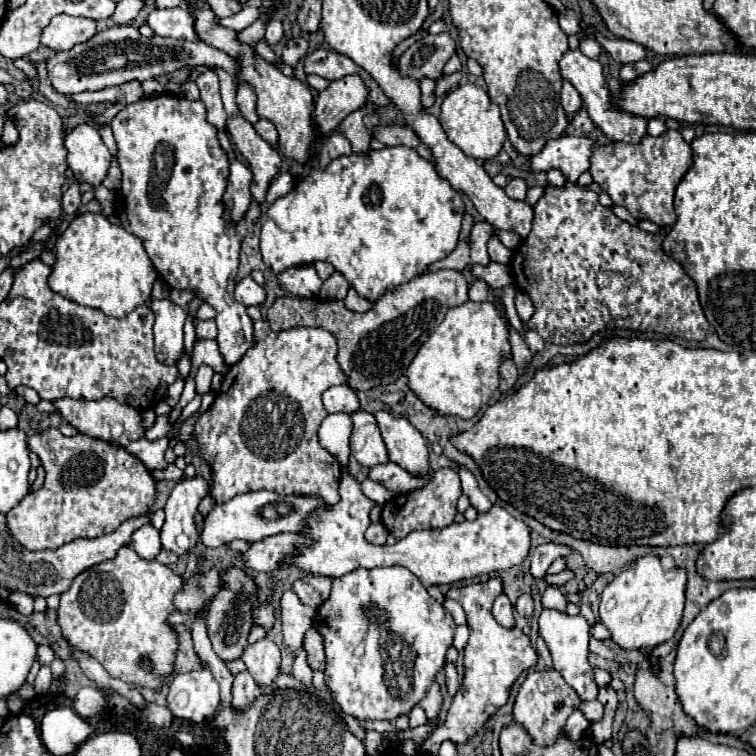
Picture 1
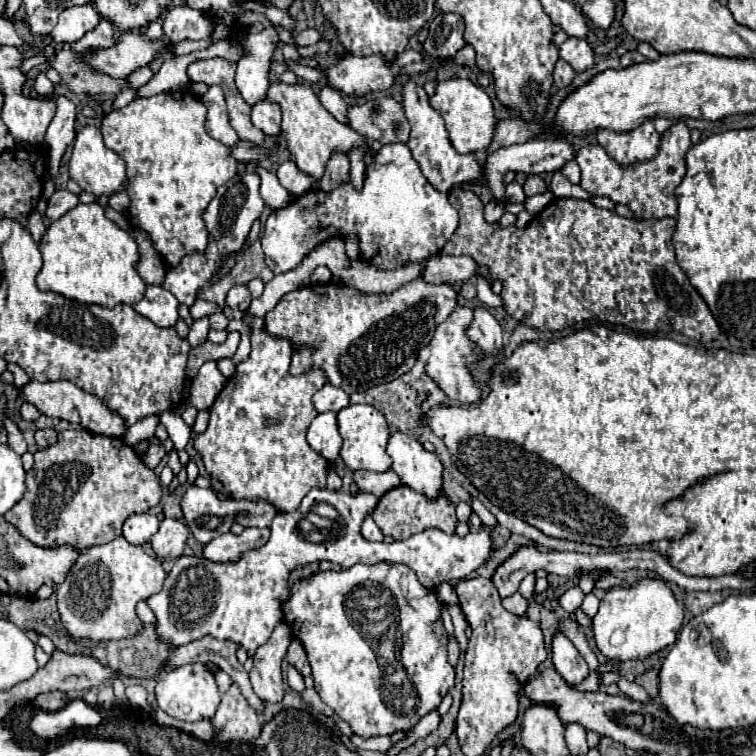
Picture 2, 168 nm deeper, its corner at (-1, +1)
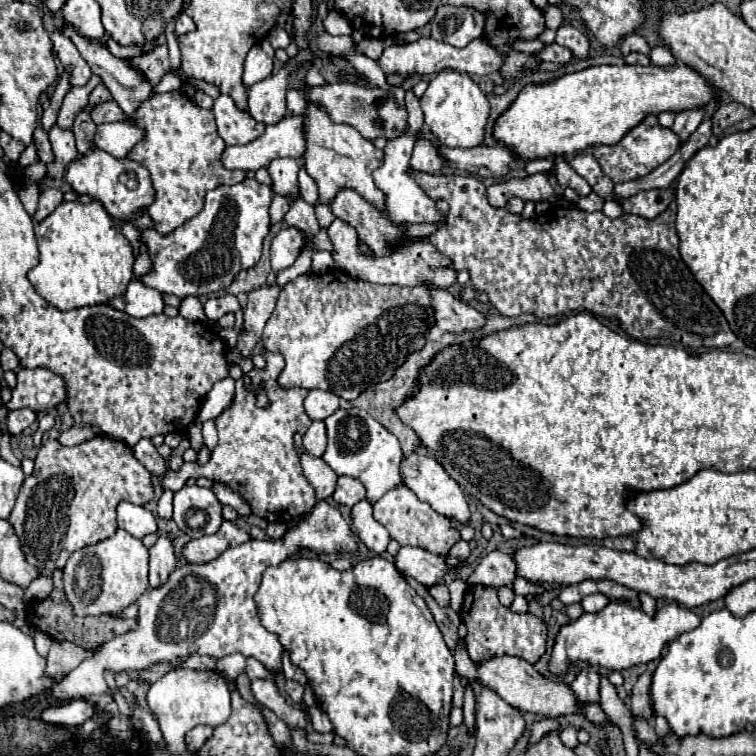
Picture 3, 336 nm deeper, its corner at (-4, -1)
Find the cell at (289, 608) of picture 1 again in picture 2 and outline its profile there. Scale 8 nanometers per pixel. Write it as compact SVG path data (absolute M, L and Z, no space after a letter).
M288 666L288 684L296 692L304 690L304 678L302 678L302 674L294 666Z

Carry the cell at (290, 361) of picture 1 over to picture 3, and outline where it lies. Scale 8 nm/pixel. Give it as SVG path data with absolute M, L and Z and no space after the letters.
M267 350L263 352L263 356L267 360L267 368L251 370L249 376L253 380L255 390L259 390L259 382L265 380L267 396L271 402L269 408L265 408L265 410L257 408L255 406L257 394L247 392L243 378L237 380L235 398L233 398L231 406L215 418L219 442L217 442L215 450L211 452L211 458L205 466L191 462L191 464L183 464L177 472L169 470L171 474L165 476L165 458L159 456L157 448L147 438L143 438L141 442L137 442L133 446L133 454L153 476L161 478L163 490L177 492L185 486L187 478L205 476L213 482L223 482L231 490L239 492L255 516L259 516L267 522L285 522L287 524L293 518L303 516L305 512L309 512L315 506L315 490L303 476L299 456L293 448L293 434L295 432L303 434L311 426L311 420L303 410L303 400L309 390L305 390L305 388L283 390L277 384L277 376L283 370L285 360L279 354L271 354Z

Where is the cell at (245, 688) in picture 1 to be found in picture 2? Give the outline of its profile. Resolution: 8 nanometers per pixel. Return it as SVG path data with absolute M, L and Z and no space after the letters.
M232 684L228 692L222 696L222 702L212 718L214 728L218 730L218 738L224 742L250 742L260 736L260 716L246 704L238 686Z

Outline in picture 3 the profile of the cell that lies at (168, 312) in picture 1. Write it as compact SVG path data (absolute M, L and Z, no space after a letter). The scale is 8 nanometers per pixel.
M131 280L125 296L121 294L117 298L111 298L107 302L107 306L115 308L115 310L125 310L133 318L145 318L151 314L161 314L165 308L161 292L143 286L139 280Z

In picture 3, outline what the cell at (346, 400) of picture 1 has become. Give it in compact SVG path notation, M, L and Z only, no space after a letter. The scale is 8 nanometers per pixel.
M309 390L305 402L305 412L311 420L325 420L339 408L339 398L333 392L325 390Z

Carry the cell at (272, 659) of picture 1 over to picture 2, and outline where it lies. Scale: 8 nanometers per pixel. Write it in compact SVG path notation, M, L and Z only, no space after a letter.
M282 622L270 636L270 640L256 648L252 660L254 666L250 670L250 682L260 700L280 702L284 694L282 680L282 658L286 656L286 648L290 646L292 632L286 622Z

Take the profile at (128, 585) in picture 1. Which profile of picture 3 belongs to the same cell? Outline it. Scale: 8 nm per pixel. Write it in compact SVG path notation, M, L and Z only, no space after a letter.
M117 530L111 538L97 542L97 546L85 546L69 556L63 568L65 594L77 616L115 616L147 590L147 570L149 554L143 542L125 530Z

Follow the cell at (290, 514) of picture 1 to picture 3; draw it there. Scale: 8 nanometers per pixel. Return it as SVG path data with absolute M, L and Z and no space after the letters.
M183 486L173 494L173 522L189 538L215 534L221 526L221 502L209 488Z

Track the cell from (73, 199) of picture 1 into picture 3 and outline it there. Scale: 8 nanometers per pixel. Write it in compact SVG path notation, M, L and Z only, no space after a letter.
M47 188L41 192L39 196L39 204L37 204L37 212L33 216L35 222L41 222L43 218L47 218L59 204L63 202L63 192L57 188Z

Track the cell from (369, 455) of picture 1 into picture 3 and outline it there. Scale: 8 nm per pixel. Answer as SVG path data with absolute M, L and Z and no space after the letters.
M339 408L331 416L327 416L323 422L327 428L327 448L321 458L335 474L361 480L361 484L367 490L365 500L369 504L375 504L385 492L403 484L399 474L399 464L403 460L399 440L375 418L371 418L365 410Z

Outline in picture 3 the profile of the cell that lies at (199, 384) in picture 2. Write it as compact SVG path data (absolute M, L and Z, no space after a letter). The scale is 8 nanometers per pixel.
M213 420L203 422L203 442L209 450L213 450L217 446L217 428L215 428Z

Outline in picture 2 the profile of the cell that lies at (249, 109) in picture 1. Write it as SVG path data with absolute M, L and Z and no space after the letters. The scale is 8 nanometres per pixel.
M266 28L258 34L250 34L246 40L246 56L238 60L236 88L248 106L254 106L258 104L258 100L266 98L268 66L272 60L272 52L278 46L278 40L280 38L276 28Z

